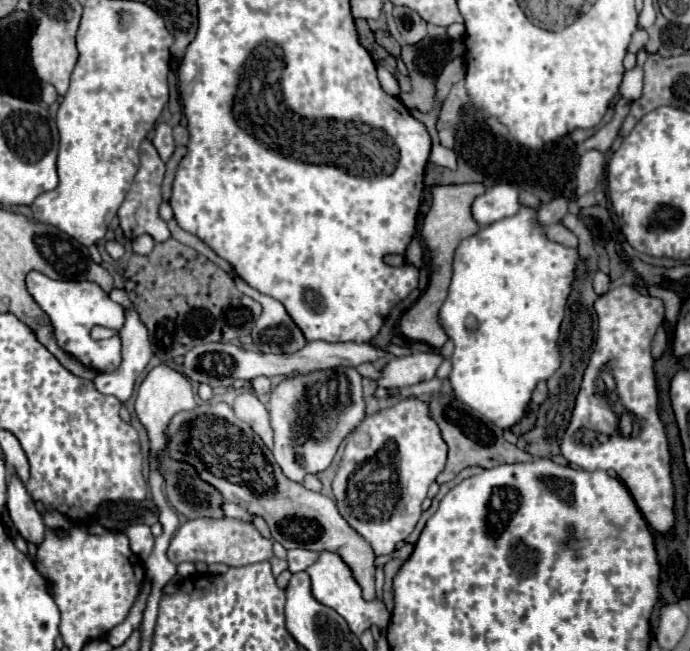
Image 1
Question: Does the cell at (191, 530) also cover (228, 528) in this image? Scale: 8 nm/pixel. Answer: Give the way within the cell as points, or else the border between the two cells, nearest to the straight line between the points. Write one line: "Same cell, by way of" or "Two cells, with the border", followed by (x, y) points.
Same cell, by way of (209, 533)

